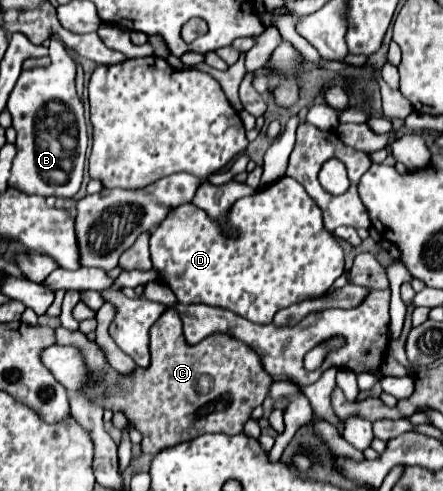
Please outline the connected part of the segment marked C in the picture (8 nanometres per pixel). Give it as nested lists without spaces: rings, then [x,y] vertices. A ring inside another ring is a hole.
[[[153,281],[145,285],[145,297],[163,303],[169,309],[149,329],[151,365],[147,369],[137,367],[131,377],[115,373],[97,343],[89,341],[81,331],[67,331],[63,327],[55,329],[59,345],[79,347],[87,365],[103,375],[103,383],[97,383],[85,395],[101,407],[123,411],[135,423],[137,431],[143,433],[141,451],[149,455],[183,441],[191,441],[203,433],[241,433],[243,425],[251,417],[251,411],[263,403],[269,385],[273,383],[257,353],[243,345],[243,341],[227,337],[227,333],[213,333],[211,337],[199,341],[199,345],[187,345],[181,318],[175,309],[171,309],[177,303],[171,289],[159,281]],[[207,375],[213,381],[209,391]]]

